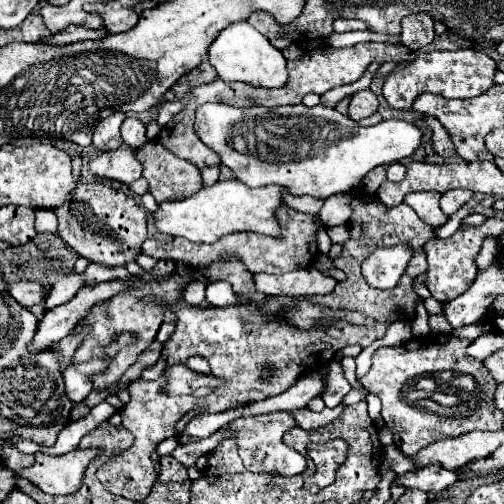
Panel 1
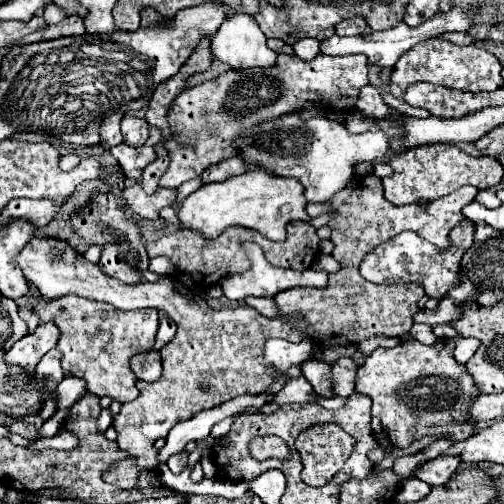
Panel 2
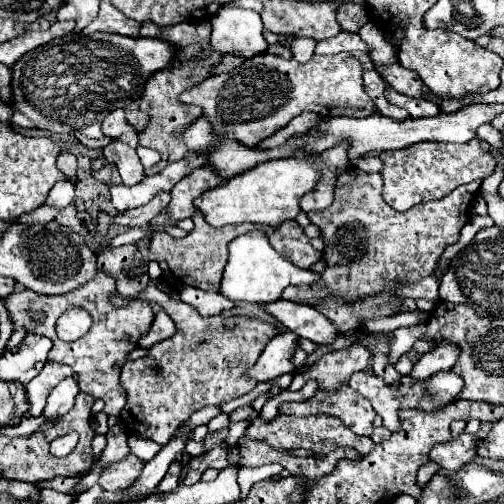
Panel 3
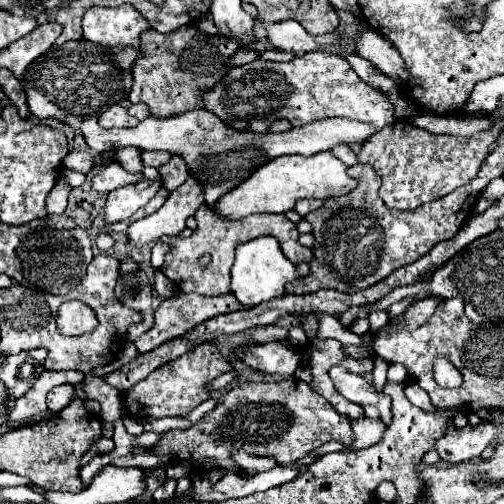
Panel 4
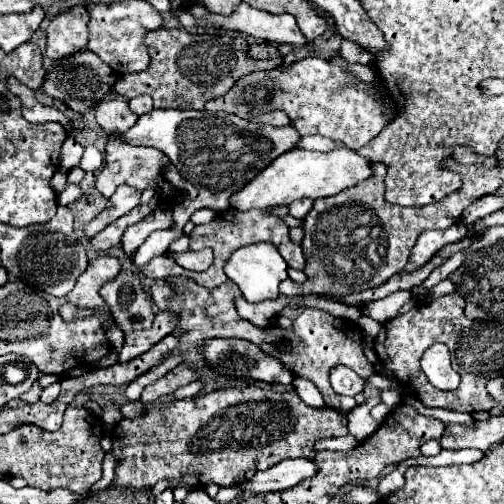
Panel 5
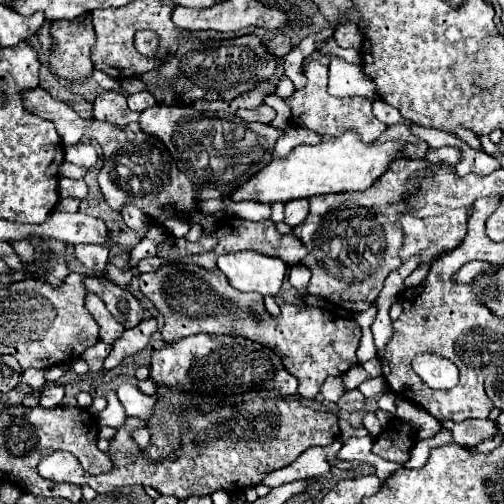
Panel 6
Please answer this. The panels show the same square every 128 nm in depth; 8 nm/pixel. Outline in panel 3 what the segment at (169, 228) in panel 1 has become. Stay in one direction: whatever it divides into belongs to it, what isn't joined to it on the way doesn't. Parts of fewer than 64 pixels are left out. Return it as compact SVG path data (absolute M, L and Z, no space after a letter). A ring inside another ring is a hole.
M334 146L318 156L310 158L282 158L282 160L268 160L258 166L254 166L248 172L242 172L234 176L232 180L204 192L196 200L196 208L204 214L208 224L214 228L222 228L228 224L242 224L242 222L258 222L258 224L270 224L278 226L284 220L294 220L298 214L298 202L304 194L312 192L320 180L320 168L314 162L328 164L336 170L336 174L342 174L350 162L346 156L346 146Z

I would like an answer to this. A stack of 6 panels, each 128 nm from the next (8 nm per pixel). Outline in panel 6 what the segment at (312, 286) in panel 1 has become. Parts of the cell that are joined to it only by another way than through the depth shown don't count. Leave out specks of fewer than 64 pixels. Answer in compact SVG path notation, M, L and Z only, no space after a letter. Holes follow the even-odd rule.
M252 250L222 254L218 258L218 268L240 292L258 292L262 296L276 296L286 274L286 264L282 260Z

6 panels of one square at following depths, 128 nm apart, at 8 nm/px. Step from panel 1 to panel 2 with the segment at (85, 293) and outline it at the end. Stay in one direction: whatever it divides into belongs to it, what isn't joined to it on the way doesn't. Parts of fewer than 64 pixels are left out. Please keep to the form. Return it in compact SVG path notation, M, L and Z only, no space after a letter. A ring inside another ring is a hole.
M40 324L36 328L36 332L26 334L24 338L20 338L6 354L4 360L10 366L16 366L24 372L32 372L36 368L36 364L40 362L40 358L52 350L58 342L58 328L54 324Z

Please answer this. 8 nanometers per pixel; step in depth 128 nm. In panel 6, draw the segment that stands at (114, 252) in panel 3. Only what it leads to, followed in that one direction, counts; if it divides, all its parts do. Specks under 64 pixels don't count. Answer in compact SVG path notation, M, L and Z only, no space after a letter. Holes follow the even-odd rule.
M86 276L84 286L86 286L86 290L96 292L106 302L106 308L110 310L110 314L124 328L132 328L132 326L142 322L144 310L142 310L140 302L126 288L118 288L110 280L94 278L94 276Z

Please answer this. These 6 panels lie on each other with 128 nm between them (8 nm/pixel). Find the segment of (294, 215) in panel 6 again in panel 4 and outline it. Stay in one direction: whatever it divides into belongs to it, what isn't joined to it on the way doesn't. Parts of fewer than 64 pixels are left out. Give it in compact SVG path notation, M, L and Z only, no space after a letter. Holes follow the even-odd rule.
M301 199L296 202L296 206L294 206L294 210L304 218L308 212L312 212L312 210L316 210L316 208L320 208L324 202L322 200L317 199Z

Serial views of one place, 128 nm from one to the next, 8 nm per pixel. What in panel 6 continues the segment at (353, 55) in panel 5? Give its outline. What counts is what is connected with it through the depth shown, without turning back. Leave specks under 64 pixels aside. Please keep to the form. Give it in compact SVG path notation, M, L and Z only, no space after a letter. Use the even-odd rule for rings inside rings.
M354 22L340 24L334 32L334 40L342 48L356 48L356 50L362 48L362 32L358 30L358 26Z

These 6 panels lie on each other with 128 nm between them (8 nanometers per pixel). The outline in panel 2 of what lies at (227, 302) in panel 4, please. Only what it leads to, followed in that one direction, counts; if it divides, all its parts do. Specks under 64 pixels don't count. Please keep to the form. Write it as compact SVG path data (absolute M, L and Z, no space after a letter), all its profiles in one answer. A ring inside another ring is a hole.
M162 316L160 318L160 326L158 326L158 334L156 334L156 344L154 344L154 350L160 350L164 348L164 344L168 344L172 338L174 338L174 324L168 316Z

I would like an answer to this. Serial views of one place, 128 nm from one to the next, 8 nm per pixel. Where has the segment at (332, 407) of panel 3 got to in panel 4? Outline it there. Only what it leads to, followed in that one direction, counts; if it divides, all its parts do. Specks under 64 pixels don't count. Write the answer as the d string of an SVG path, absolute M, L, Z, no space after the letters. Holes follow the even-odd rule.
M306 316L302 328L304 328L306 336L308 336L310 346L300 348L300 356L302 356L302 362L308 362L308 360L310 360L310 370L312 370L312 382L310 382L310 388L312 388L314 392L318 392L320 396L324 396L324 398L326 398L326 400L328 400L340 414L346 414L346 416L352 418L352 420L364 416L362 406L352 404L352 402L348 402L348 400L342 400L342 396L336 392L336 388L334 388L334 384L332 384L332 380L330 380L330 376L328 376L328 370L330 370L332 366L340 364L340 366L348 368L350 372L356 372L356 374L359 375L372 374L374 370L374 360L372 360L372 358L352 358L352 356L348 356L348 354L344 352L344 346L342 346L338 340L332 340L332 338L328 338L328 340L320 340L320 338L316 338L316 326L318 326L318 316Z

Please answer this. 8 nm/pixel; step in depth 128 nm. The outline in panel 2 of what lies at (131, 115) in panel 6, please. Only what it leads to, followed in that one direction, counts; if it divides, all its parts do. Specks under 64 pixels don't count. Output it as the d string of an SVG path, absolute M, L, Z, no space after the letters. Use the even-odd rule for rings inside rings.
M116 112L116 114L112 114L112 116L108 116L108 118L104 118L102 120L102 126L100 126L100 136L102 136L102 146L108 150L108 148L112 148L112 146L116 146L116 144L122 144L124 142L124 136L122 136L122 132L120 132L120 120L122 120L122 112Z

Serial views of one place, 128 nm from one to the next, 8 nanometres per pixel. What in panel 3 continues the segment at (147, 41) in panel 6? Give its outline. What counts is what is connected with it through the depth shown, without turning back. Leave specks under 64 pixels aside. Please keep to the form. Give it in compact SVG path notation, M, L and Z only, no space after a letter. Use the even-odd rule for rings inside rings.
M144 22L140 28L140 36L142 38L158 38L158 40L164 40L174 46L174 58L172 58L170 66L162 68L162 72L154 72L154 76L148 76L142 98L140 98L140 110L146 108L146 112L150 114L148 128L140 134L140 144L160 152L160 156L162 156L162 160L156 166L148 168L146 174L156 174L162 168L166 168L170 162L182 160L182 156L188 152L188 148L184 142L176 140L176 136L180 130L184 130L190 122L194 122L202 114L198 110L198 106L180 104L180 94L184 90L200 84L208 76L212 76L214 66L220 64L224 54L216 52L210 44L210 22L182 22L182 24L174 24L170 28L160 28L152 22Z

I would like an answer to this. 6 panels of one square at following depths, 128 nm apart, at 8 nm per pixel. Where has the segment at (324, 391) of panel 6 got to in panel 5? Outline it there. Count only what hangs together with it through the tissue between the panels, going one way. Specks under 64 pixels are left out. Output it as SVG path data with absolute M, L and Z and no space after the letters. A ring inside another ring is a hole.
M346 366L332 368L330 384L332 384L332 390L340 396L356 396L358 392L364 390L364 380Z

